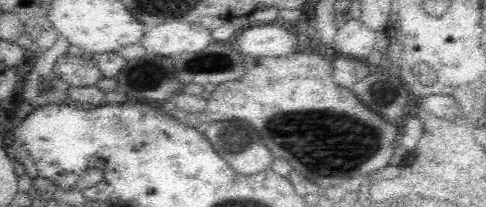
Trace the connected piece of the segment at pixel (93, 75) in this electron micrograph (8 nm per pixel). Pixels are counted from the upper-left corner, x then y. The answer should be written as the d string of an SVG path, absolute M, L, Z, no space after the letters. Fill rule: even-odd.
M65 53L54 65L54 72L73 87L95 86L103 78L94 61Z

